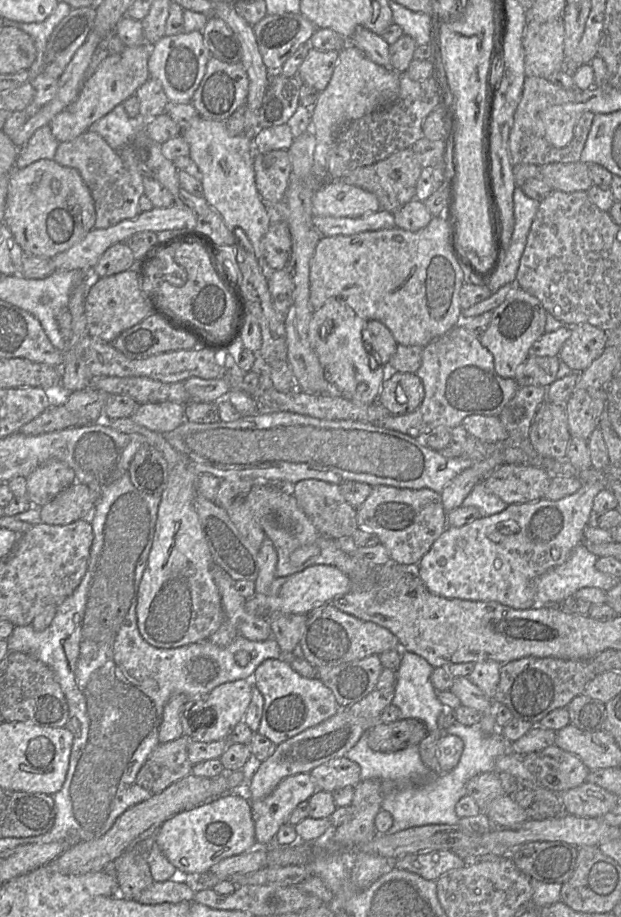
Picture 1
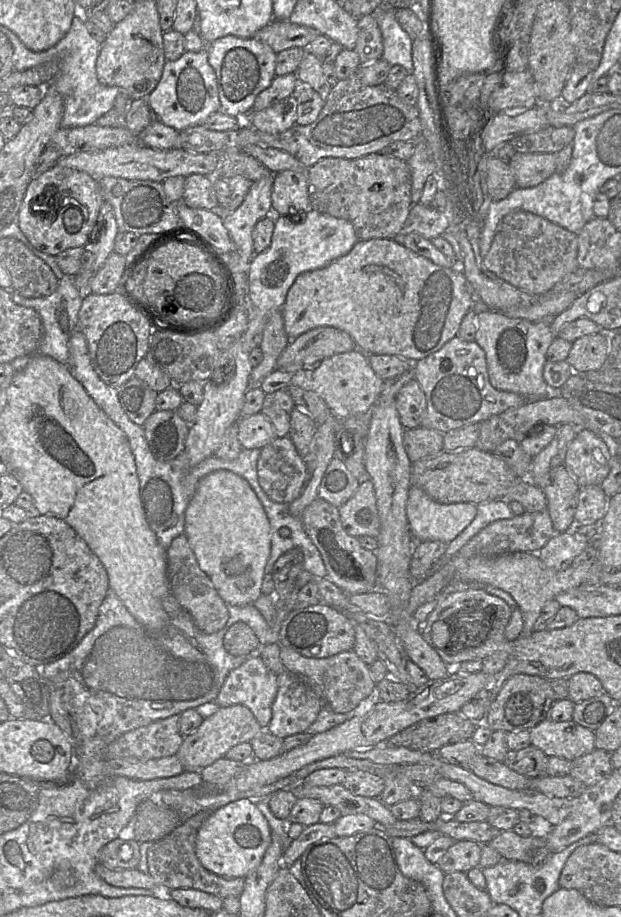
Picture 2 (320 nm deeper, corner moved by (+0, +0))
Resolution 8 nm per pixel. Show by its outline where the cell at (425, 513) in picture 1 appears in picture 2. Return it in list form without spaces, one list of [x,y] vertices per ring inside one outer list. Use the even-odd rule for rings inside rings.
[[[365,477],[355,493],[339,507],[339,516],[344,530],[351,536],[377,537],[380,533],[380,518],[372,481]]]

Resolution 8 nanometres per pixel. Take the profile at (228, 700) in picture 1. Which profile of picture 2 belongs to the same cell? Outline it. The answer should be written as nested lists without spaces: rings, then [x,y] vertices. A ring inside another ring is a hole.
[[[243,705],[219,707],[213,714],[204,718],[195,732],[184,737],[176,755],[185,771],[200,771],[223,758],[235,745],[250,742],[263,730],[247,707]]]

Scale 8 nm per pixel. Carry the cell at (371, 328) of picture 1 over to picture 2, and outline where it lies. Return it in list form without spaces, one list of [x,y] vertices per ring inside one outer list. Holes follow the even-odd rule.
[[[318,327],[311,329],[299,337],[290,341],[277,360],[277,368],[294,373],[303,368],[304,365],[315,365],[321,360],[331,357],[335,354],[350,352],[357,349],[352,337],[335,327]]]

